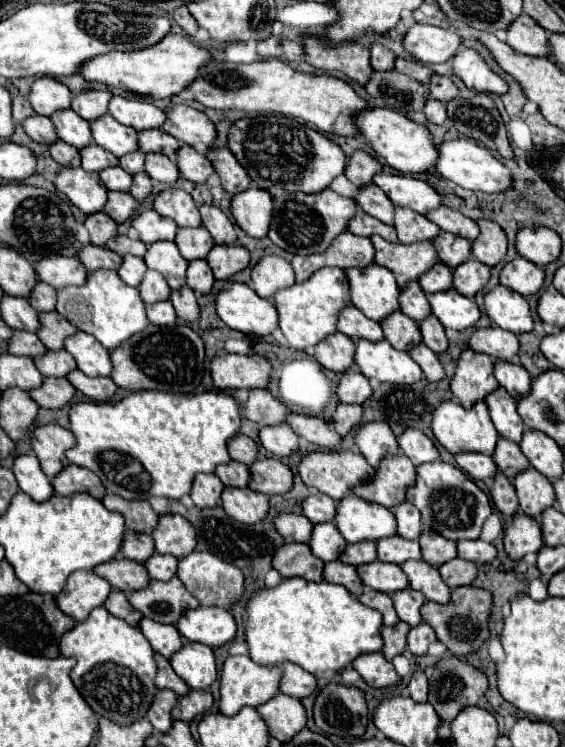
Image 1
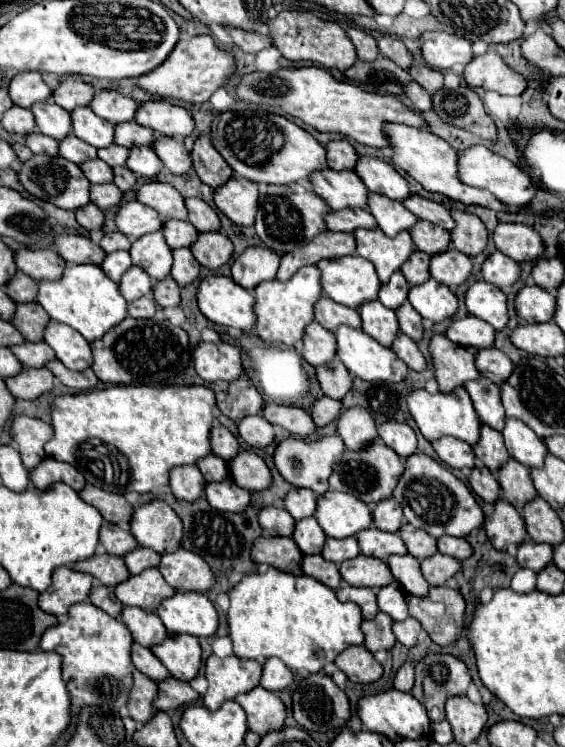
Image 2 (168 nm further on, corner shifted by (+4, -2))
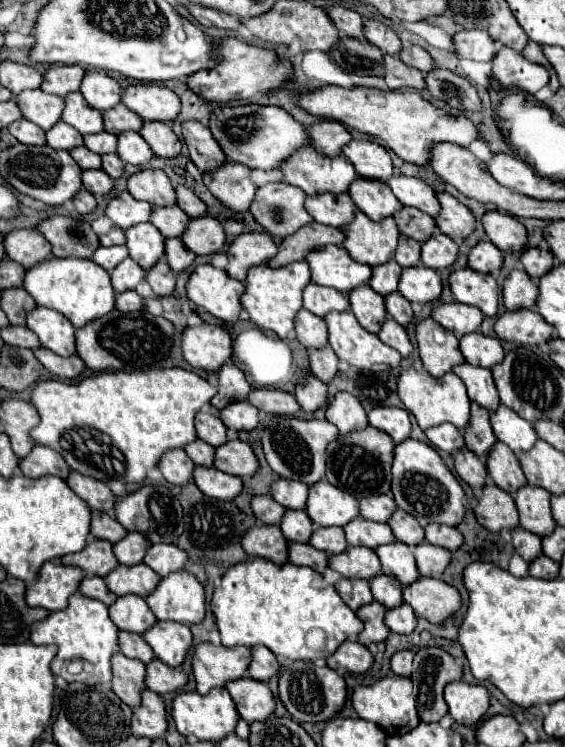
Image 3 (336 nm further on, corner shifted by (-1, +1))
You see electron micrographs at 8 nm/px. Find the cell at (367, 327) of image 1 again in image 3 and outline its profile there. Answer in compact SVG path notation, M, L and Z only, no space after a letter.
M311 282L303 290L303 306L317 316L325 316L331 310L349 310L349 300L347 296L341 296L341 292L337 292L335 288L321 288L319 284Z

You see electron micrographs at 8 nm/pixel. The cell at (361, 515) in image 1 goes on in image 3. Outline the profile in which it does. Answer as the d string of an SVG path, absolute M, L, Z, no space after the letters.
M319 480L309 486L305 512L317 526L345 526L359 516L359 504L351 494L335 488L327 480Z

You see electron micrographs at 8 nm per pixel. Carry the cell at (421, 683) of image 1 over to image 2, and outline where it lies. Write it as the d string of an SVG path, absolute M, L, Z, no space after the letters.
M404 663L398 669L398 673L394 677L394 687L398 691L404 691L404 693L410 693L412 691L412 687L414 687L414 667L410 663Z

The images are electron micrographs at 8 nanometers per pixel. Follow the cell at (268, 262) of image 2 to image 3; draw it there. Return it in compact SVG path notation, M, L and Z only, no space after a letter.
M267 232L239 234L227 250L229 264L227 264L225 272L231 278L243 282L247 276L247 270L251 266L265 264L271 256L275 256L275 252L277 252L277 244L273 242L273 238Z

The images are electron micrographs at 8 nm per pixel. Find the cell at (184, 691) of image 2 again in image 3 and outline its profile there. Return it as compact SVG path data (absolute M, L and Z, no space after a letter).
M151 660L145 666L147 674L145 674L145 684L149 690L157 692L157 694L165 694L165 692L175 692L179 688L183 688L187 684L187 674L183 670L171 668L167 664L163 664L161 660Z

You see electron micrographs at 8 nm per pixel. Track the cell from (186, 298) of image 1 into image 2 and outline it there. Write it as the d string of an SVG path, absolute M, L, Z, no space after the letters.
M168 277L164 281L158 281L154 285L154 299L162 307L178 307L180 305L180 287L178 287L178 283L172 277Z

